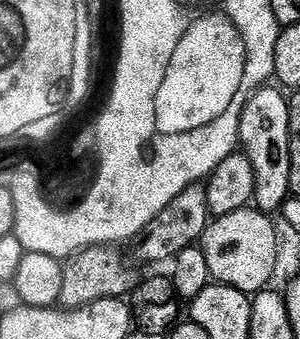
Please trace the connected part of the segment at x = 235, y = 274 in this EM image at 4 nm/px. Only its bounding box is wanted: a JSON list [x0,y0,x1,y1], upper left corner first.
[200,209,267,295]

